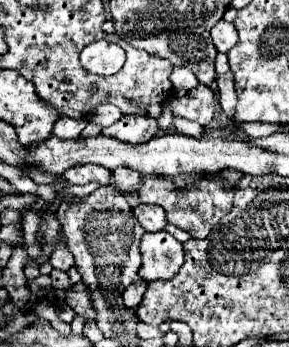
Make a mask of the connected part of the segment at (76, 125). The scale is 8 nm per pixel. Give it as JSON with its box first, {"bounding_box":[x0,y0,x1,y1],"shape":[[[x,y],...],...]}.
{"bounding_box":[54,116,88,140],"shape":[[[62,116],[56,124],[54,124],[54,136],[66,140],[66,138],[78,138],[80,132],[86,128],[88,120],[86,118],[68,118],[68,116]]]}

